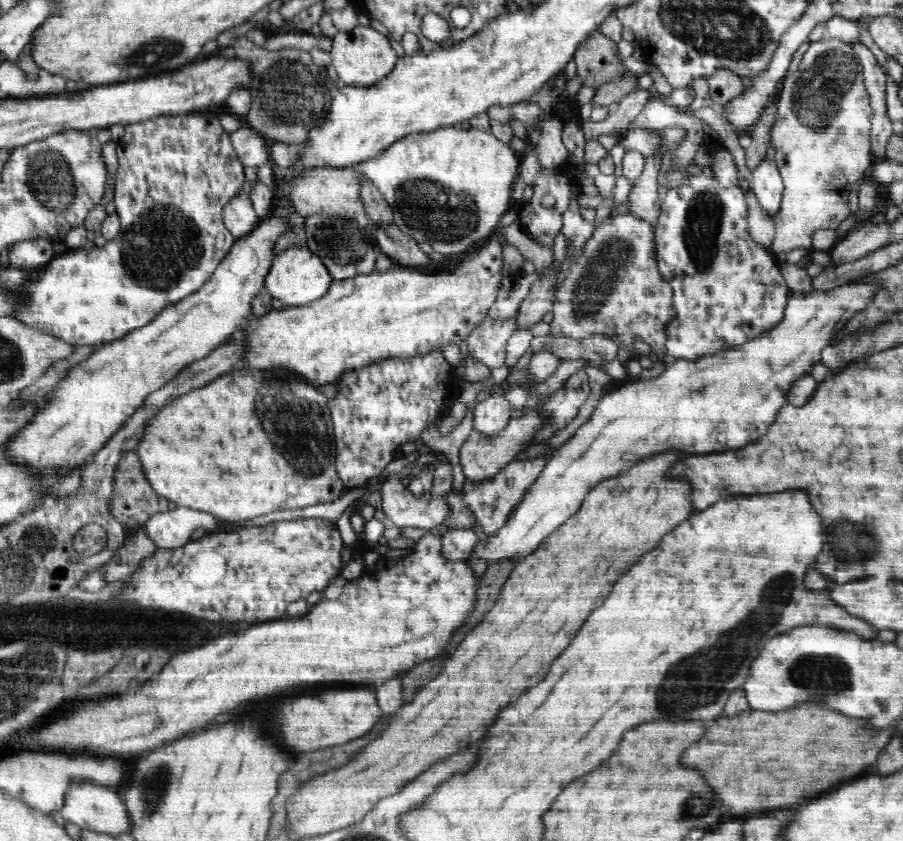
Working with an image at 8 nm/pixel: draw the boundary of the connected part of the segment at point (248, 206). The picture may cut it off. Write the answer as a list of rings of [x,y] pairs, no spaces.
[[[242,190],[224,205],[223,223],[236,239],[247,236],[258,224],[258,215],[248,193]]]

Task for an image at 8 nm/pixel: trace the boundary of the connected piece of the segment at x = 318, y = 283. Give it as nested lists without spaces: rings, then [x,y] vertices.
[[[305,246],[290,247],[275,254],[273,265],[265,276],[265,290],[288,307],[301,307],[321,299],[334,280],[317,254]]]

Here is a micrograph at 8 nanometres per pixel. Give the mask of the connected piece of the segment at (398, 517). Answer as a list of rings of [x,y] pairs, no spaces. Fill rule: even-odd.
[[[398,466],[392,468],[392,474],[380,487],[381,501],[387,523],[399,527],[412,526],[416,528],[437,527],[449,515],[447,502],[434,499],[432,502],[415,500],[413,495],[402,489],[401,480],[396,477]]]

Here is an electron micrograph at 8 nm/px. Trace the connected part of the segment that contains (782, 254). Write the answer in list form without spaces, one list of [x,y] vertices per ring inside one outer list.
[[[824,37],[809,44],[803,54],[799,69],[778,98],[778,113],[771,129],[771,143],[776,150],[775,164],[782,176],[784,190],[780,210],[775,214],[775,238],[772,256],[786,261],[787,251],[794,248],[812,248],[812,236],[816,230],[836,231],[840,222],[853,214],[848,207],[852,186],[871,171],[873,165],[870,132],[873,106],[870,94],[863,83],[858,65],[851,61],[854,49],[837,38]]]

